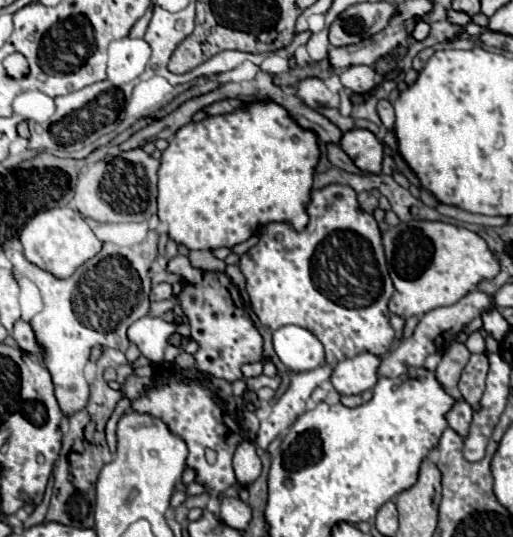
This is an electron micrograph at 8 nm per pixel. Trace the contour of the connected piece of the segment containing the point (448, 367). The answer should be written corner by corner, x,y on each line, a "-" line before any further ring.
451,342
449,348
445,350
443,360
435,370
435,378
449,396
455,396
455,398
461,396
457,390
457,382
461,378
465,364
469,362
469,356
471,356
469,350
459,342

